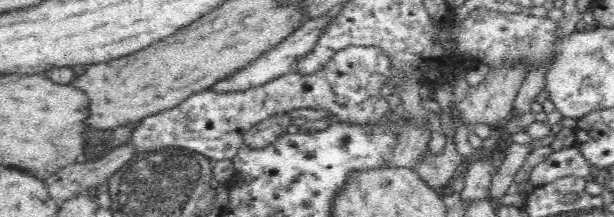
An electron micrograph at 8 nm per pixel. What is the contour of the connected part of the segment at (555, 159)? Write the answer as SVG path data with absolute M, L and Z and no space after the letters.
M574 145L548 155L533 168L529 180L534 186L540 186L567 176L584 179L594 172L593 165L581 155L580 148Z

